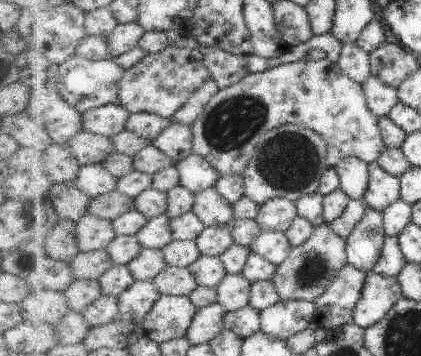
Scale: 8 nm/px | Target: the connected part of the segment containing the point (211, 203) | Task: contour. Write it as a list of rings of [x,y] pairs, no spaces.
[[[217,186],[197,194],[193,211],[207,226],[228,225],[236,218],[235,205]]]

